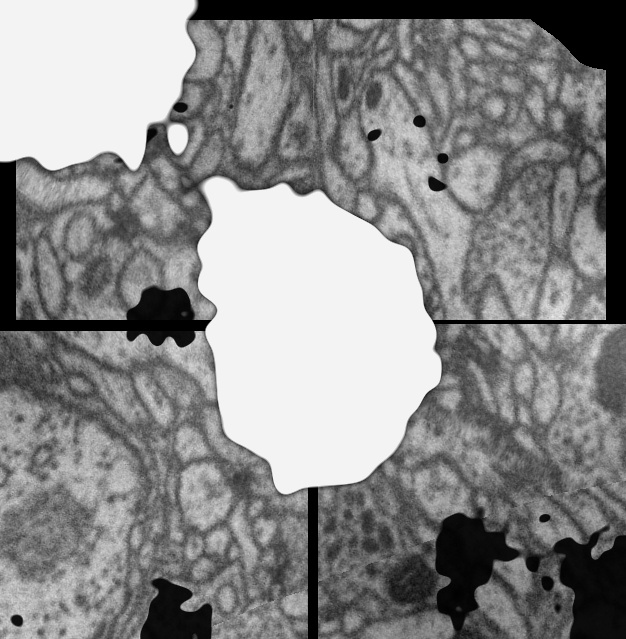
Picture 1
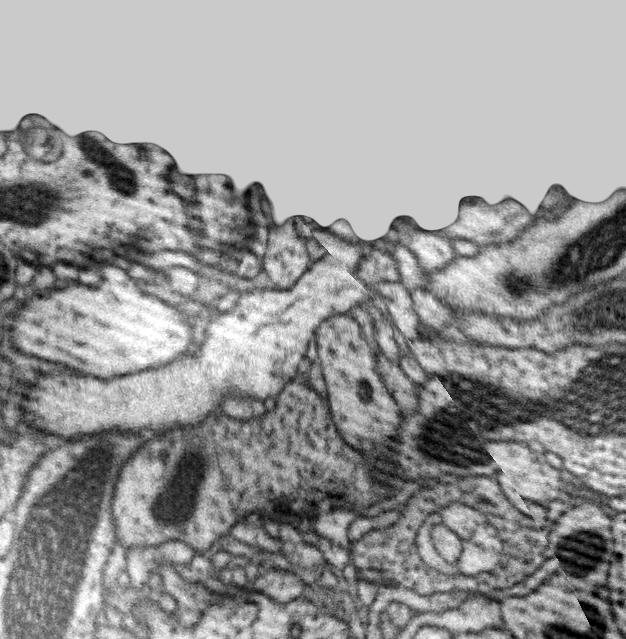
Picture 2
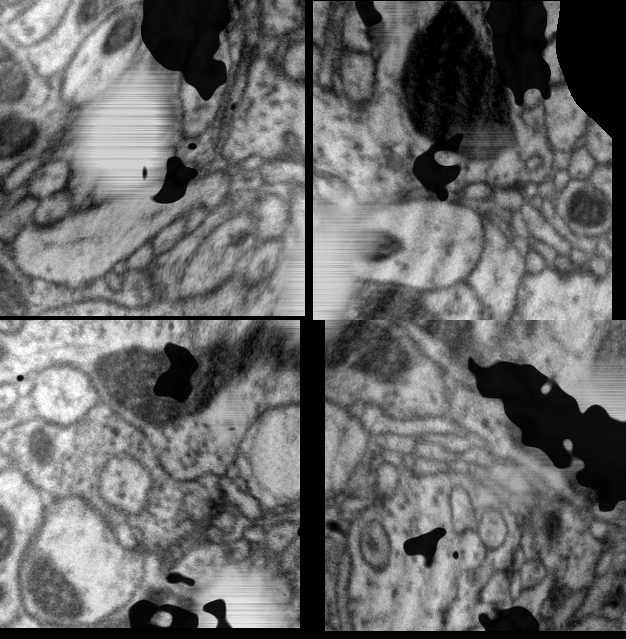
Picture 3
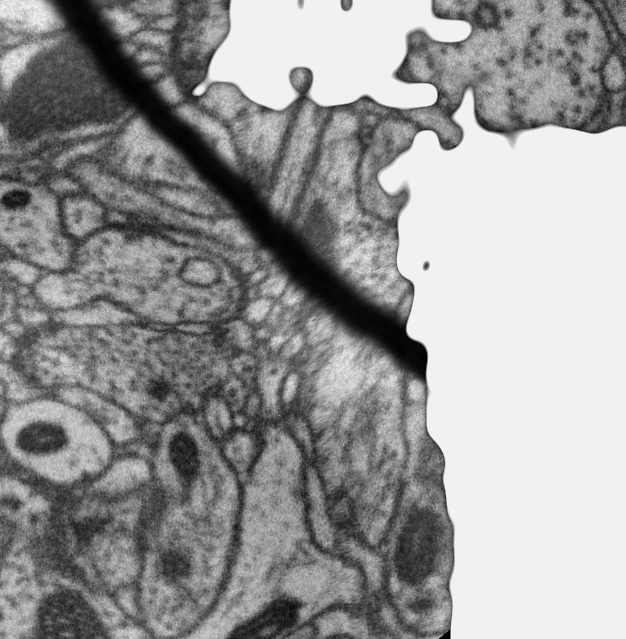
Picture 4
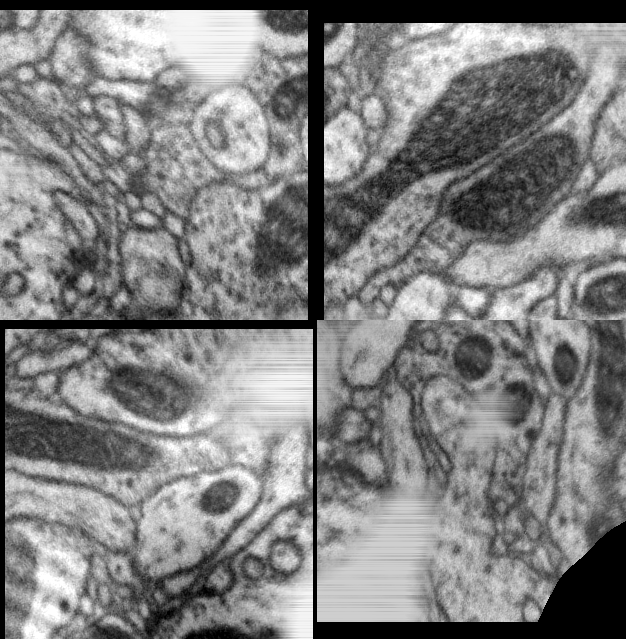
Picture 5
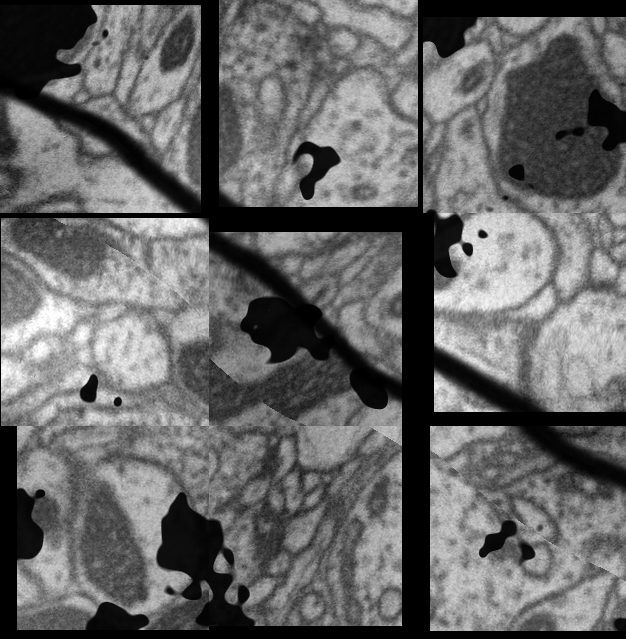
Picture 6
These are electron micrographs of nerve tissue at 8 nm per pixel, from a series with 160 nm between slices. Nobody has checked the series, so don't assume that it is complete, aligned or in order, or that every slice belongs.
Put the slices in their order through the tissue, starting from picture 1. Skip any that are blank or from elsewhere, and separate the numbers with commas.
1, 4, 6, 3, 5, 2

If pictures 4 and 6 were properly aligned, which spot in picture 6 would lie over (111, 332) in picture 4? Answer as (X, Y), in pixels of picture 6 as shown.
(289, 101)

